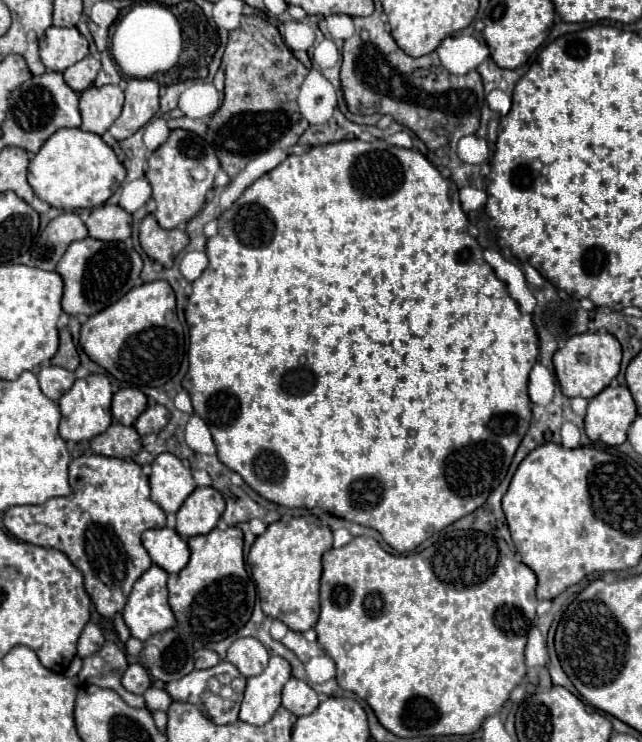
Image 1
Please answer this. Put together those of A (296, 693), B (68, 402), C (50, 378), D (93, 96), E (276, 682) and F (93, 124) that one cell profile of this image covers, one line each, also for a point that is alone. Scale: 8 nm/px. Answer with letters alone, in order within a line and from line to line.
A
B
C
D F
E

